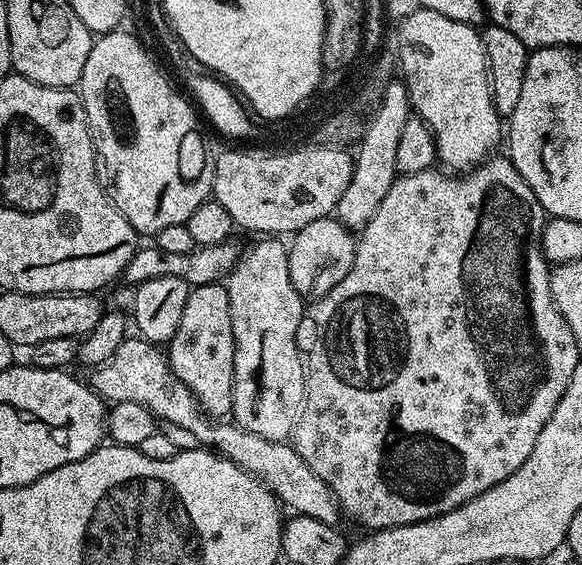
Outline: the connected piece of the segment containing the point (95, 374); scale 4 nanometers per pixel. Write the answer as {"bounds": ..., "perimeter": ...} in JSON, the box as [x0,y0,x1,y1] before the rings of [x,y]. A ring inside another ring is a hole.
{"bounds":[86,336,342,526],"perimeter":[[[128,336],[119,344],[110,360],[91,367],[90,373],[92,375],[87,375],[86,381],[105,403],[142,404],[157,419],[165,418],[173,422],[178,429],[193,434],[201,447],[222,458],[229,458],[235,466],[257,478],[276,497],[281,507],[288,509],[289,506],[289,511],[305,514],[327,526],[336,526],[339,518],[342,518],[340,502],[334,492],[326,480],[322,480],[322,476],[318,476],[318,472],[314,472],[310,464],[302,460],[302,456],[298,456],[295,446],[254,436],[254,432],[246,432],[246,428],[239,426],[235,420],[221,420],[204,413],[204,407],[194,392],[190,392],[190,388],[178,380],[172,365],[168,363],[167,353],[157,343],[139,336]]]}

